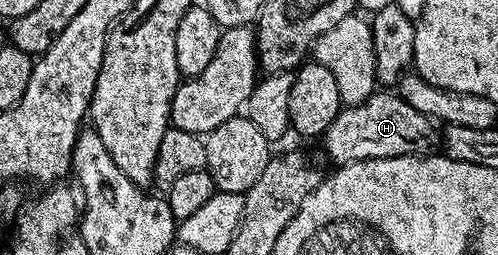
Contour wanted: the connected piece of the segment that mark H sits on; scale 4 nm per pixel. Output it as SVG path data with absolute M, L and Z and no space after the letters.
M377 90L367 97L364 104L342 107L335 122L327 126L323 143L326 154L337 166L354 164L360 160L386 160L396 156L425 158L438 151L439 128L430 117L419 114L415 106L407 106L407 102L403 102L396 91Z

